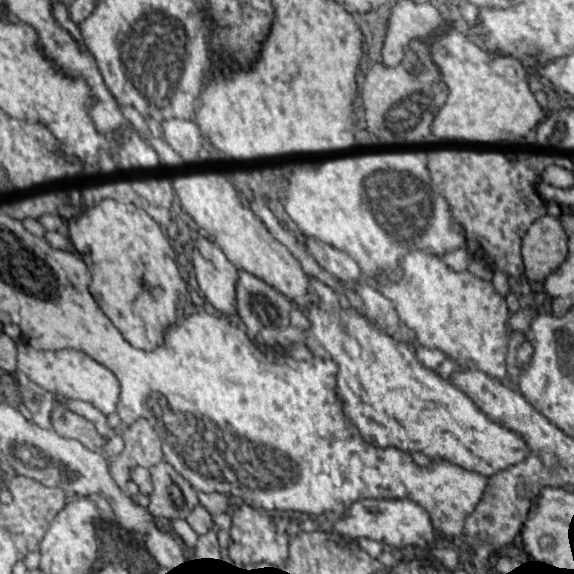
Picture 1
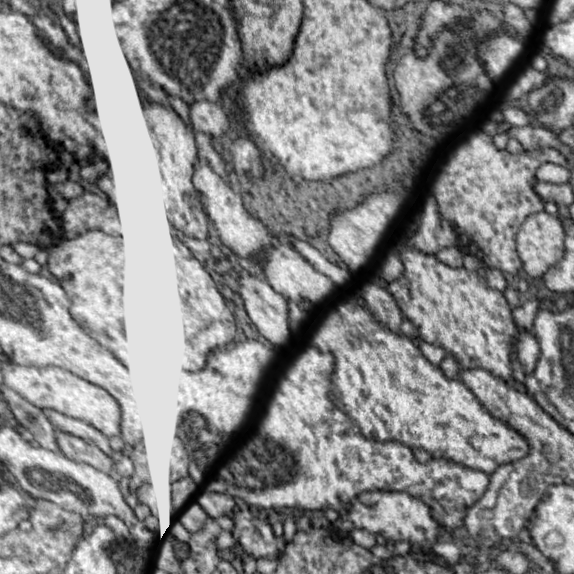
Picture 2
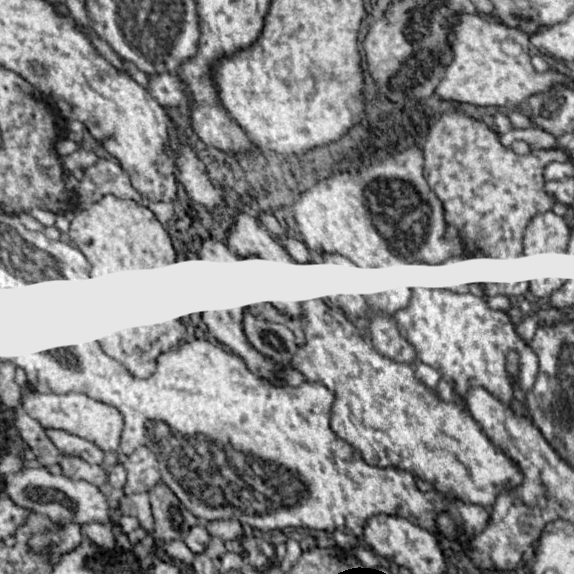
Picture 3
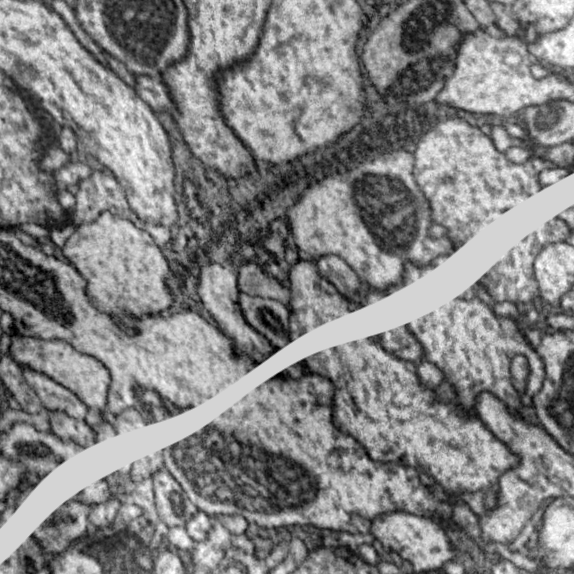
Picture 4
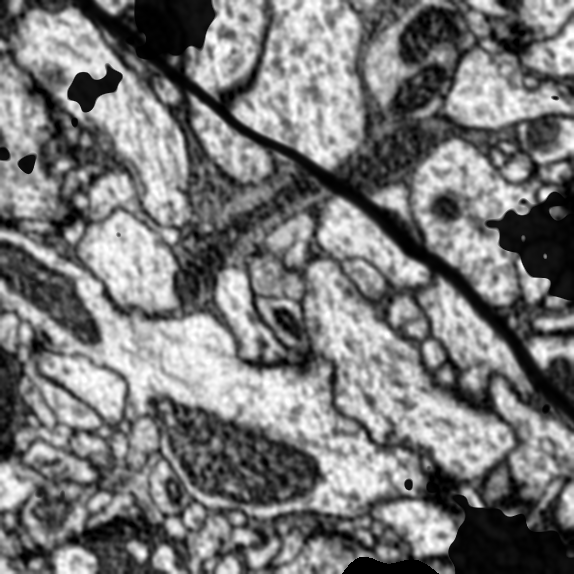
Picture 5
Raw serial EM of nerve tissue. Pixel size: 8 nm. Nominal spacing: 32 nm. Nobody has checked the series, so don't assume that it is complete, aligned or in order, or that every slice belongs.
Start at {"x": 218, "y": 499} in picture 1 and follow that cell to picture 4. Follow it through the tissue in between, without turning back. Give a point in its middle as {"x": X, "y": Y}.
{"x": 238, "y": 525}

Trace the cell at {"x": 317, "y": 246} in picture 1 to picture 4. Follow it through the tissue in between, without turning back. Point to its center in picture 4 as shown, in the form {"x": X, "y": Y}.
{"x": 340, "y": 272}

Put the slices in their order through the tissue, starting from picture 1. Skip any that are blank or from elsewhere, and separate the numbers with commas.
1, 2, 3, 4, 5

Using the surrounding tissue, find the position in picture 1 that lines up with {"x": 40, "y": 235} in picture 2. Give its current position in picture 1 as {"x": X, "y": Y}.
{"x": 60, "y": 204}

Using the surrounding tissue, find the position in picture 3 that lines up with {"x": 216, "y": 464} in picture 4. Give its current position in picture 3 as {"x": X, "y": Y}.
{"x": 212, "y": 472}

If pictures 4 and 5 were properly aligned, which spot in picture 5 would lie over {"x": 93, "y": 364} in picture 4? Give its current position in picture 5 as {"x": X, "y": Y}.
{"x": 111, "y": 377}

